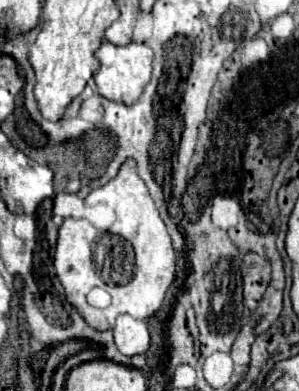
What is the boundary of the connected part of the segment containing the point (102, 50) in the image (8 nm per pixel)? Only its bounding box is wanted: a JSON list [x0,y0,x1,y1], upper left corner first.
[94,42,154,104]

